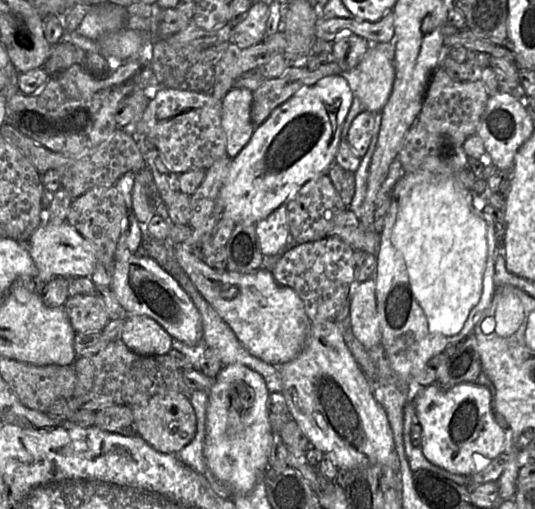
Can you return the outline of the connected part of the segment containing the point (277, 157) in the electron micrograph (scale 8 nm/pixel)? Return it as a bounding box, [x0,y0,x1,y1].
[220,73,354,225]

